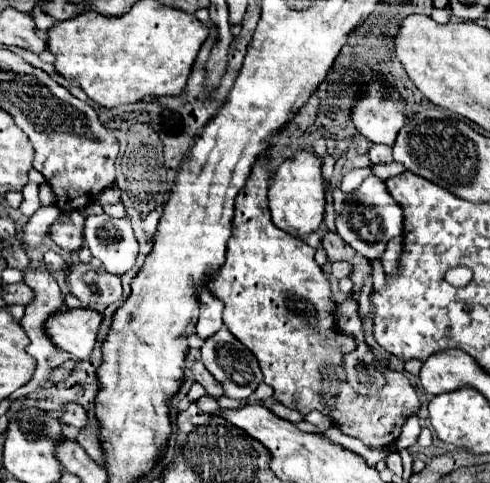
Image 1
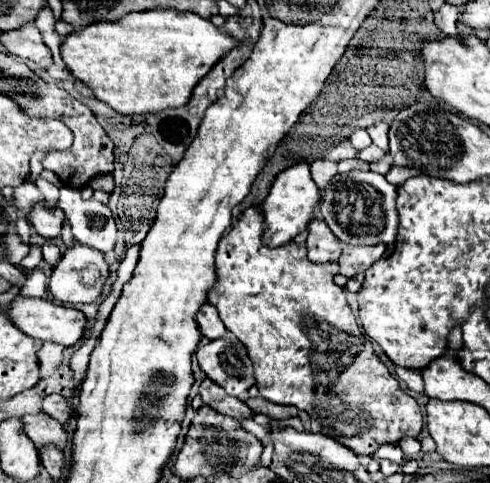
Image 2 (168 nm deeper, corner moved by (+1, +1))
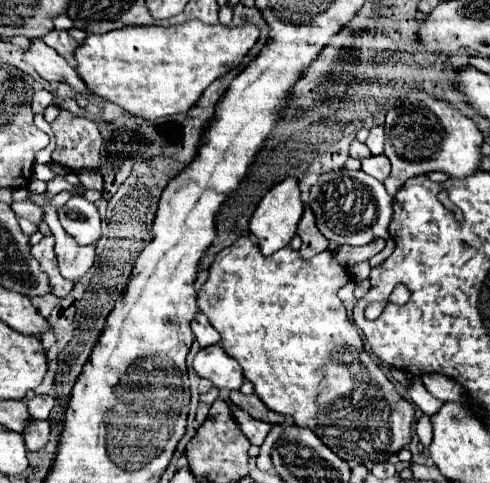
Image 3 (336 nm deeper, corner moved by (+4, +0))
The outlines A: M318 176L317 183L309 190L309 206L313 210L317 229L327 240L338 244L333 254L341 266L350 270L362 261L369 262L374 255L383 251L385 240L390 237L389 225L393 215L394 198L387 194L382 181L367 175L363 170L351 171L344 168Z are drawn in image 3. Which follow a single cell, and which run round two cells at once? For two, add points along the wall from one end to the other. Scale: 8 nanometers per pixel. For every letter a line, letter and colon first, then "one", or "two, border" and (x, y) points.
A: two, border (384, 240), (377, 237), (371, 242), (361, 245), (346, 243), (338, 245)

